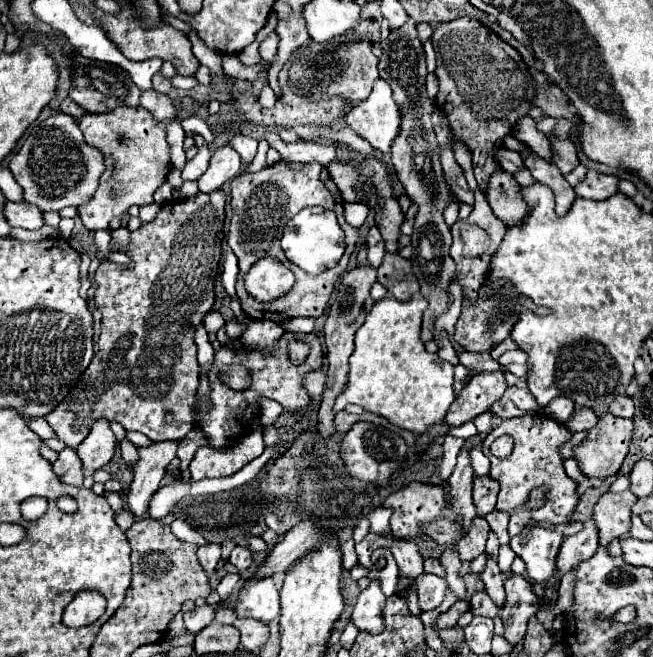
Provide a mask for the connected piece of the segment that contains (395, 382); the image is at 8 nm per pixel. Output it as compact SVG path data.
M420 292L408 302L400 302L390 296L372 306L366 322L356 332L356 350L350 356L348 388L338 396L334 412L343 410L346 404L358 404L414 434L424 434L430 426L444 420L456 398L452 390L454 370L448 362L440 360L438 354L428 354L420 340L422 312L426 306L428 302Z

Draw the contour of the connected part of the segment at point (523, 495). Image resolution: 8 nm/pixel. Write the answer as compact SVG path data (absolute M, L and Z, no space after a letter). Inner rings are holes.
M526 414L520 418L512 418L512 420L504 420L500 426L496 426L482 442L482 452L488 456L490 460L490 478L496 480L500 484L500 492L498 492L498 504L496 510L508 510L510 516L510 526L508 526L508 534L510 538L516 536L528 522L540 522L540 520L552 520L554 524L566 524L578 504L578 492L576 492L576 482L570 480L564 472L562 466L562 456L560 456L560 446L570 440L572 432L548 418L546 414ZM502 434L510 434L514 438L514 452L510 458L500 460L496 456L492 456L490 452L490 444L502 436ZM536 486L548 486L550 494L548 494L548 502L538 508L538 510L524 510L524 502L528 500L528 494L532 488Z

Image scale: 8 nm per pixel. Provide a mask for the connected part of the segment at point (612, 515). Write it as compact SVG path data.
M630 490L620 494L606 492L594 506L594 522L600 530L600 544L608 546L614 538L622 538L630 530L630 508L636 496Z

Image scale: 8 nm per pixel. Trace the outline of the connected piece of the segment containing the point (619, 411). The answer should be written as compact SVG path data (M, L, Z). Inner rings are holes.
M620 396L612 404L614 404L614 416L620 416L620 418L632 418L634 416L634 404L628 396Z

